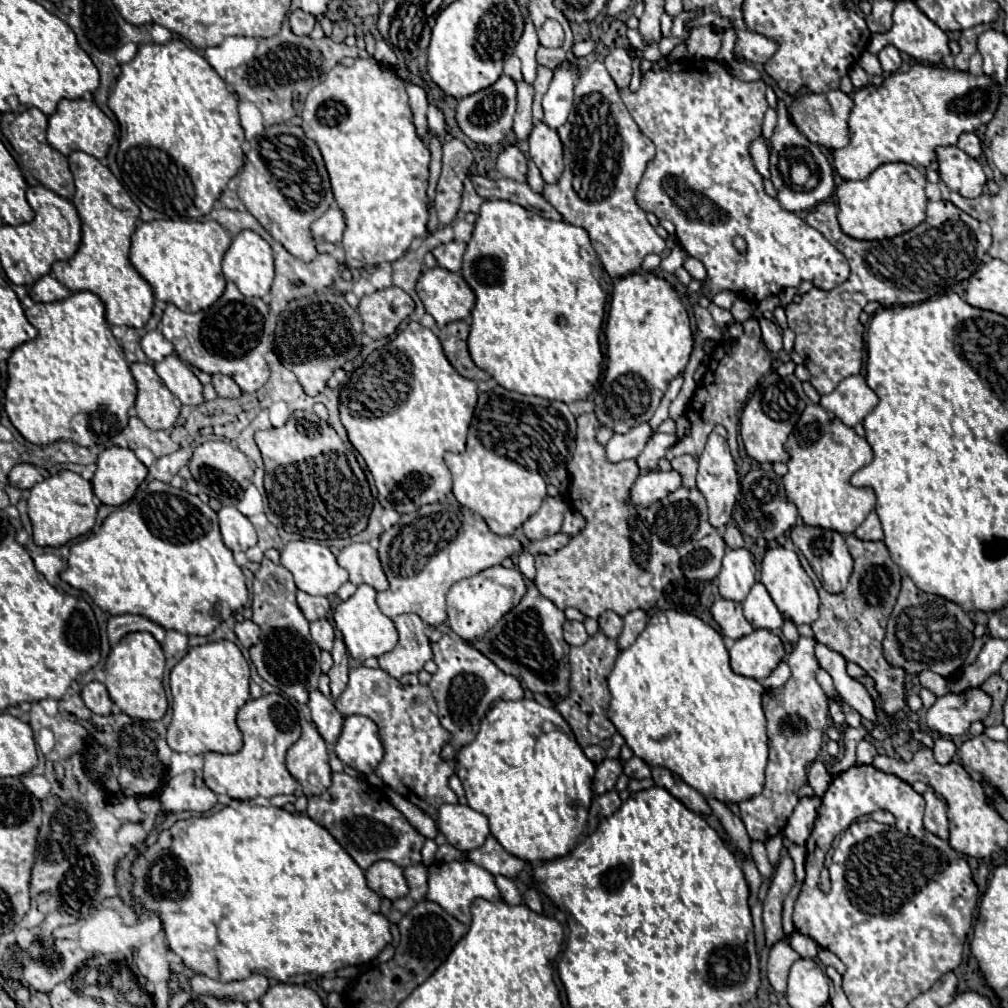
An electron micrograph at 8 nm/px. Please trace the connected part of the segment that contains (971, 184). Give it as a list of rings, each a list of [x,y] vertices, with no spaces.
[[[953,145],[937,147],[935,153],[939,163],[939,177],[949,189],[963,197],[979,197],[983,193],[987,177],[975,159]]]

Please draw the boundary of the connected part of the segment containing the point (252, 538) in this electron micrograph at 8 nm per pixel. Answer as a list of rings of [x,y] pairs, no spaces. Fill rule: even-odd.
[[[223,507],[219,511],[219,527],[223,541],[231,551],[247,551],[257,543],[255,527],[237,511],[237,507]]]

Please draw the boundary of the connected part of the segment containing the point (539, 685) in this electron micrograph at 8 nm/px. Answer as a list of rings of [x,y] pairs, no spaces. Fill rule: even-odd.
[[[527,585],[527,593],[517,607],[513,607],[483,639],[473,643],[487,655],[501,671],[515,675],[533,693],[565,697],[569,691],[569,645],[563,639],[565,613],[555,607],[547,597],[539,595],[535,585]]]

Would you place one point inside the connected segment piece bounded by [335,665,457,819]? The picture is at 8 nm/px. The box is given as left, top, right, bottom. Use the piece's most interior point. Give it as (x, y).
(406, 715)

